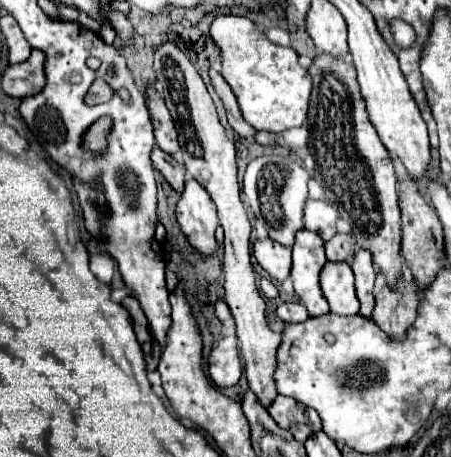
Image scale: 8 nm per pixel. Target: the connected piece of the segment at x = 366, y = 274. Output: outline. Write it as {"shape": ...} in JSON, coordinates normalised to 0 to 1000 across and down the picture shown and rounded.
{"shape":[[[794,547],[785,560],[785,573],[776,578],[789,604],[789,648],[798,656],[798,687],[820,691],[829,674],[829,613],[834,613],[834,591],[825,573],[825,556],[816,547]]]}

